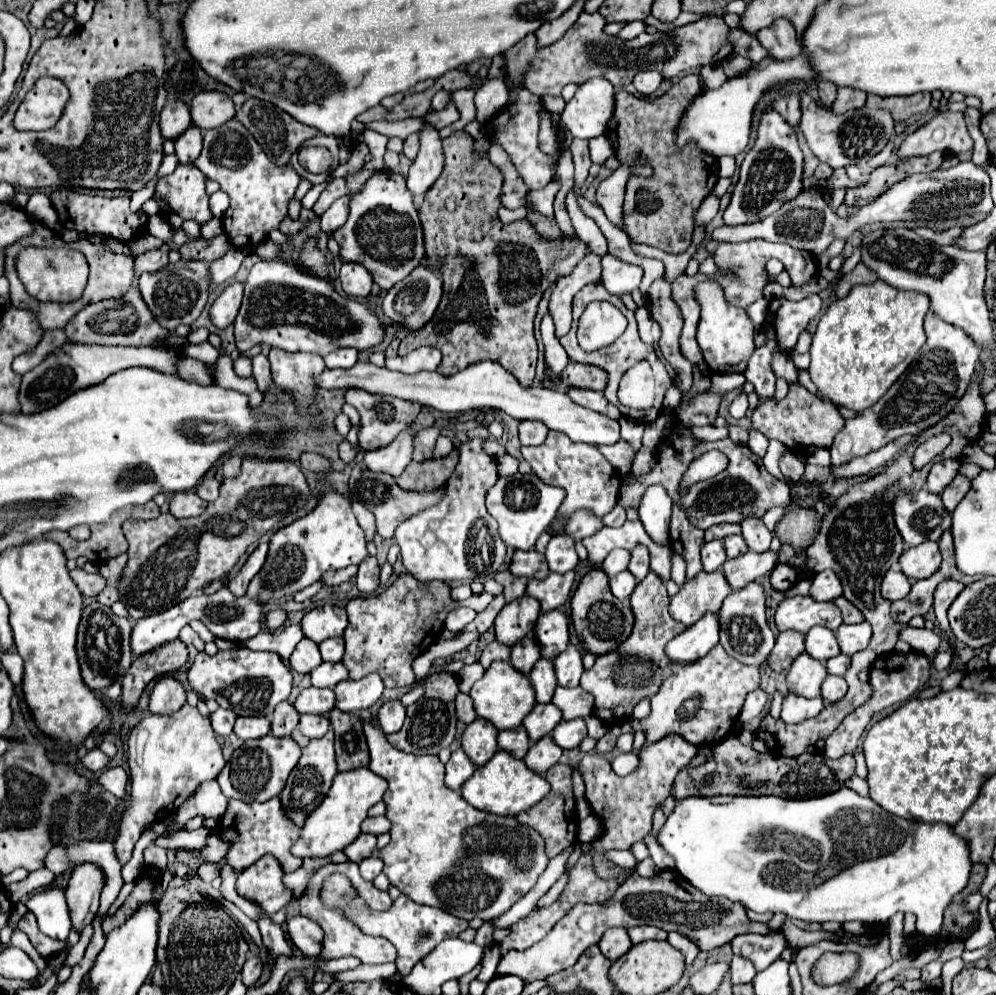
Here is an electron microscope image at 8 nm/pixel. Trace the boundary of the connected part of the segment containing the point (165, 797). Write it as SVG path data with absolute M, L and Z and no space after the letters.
M186 703L174 715L148 715L132 729L128 739L128 765L130 803L120 815L118 835L114 839L114 853L122 865L130 861L134 843L140 839L144 827L176 811L200 783L216 779L226 761L216 743L210 719L202 717L198 709Z

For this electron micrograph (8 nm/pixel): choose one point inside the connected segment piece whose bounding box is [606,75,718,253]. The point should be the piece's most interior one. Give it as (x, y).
(659, 210)

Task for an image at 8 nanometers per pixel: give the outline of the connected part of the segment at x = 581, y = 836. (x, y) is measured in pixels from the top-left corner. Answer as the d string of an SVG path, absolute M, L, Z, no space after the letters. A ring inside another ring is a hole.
M590 815L584 821L580 821L580 825L578 825L578 841L580 843L594 841L594 837L598 837L598 833L602 833L602 825L600 825L598 817Z

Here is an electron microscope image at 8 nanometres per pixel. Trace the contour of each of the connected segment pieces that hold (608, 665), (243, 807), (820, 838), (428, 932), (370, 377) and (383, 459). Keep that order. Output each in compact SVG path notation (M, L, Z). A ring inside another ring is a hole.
M648 573L648 577L636 585L636 589L630 595L630 605L636 617L632 635L614 651L606 653L602 657L596 657L596 663L590 671L582 675L582 689L590 691L594 695L594 715L600 717L606 723L616 723L616 717L612 713L612 707L626 707L624 699L628 699L626 715L630 717L634 705L642 697L652 697L658 691L658 685L664 681L664 669L668 667L664 647L670 639L674 639L678 633L682 633L686 627L678 621L674 621L668 613L670 597L666 593L666 585L656 573ZM616 679L624 679L628 683L620 683Z
M278 795L268 799L268 801L264 801L264 803L258 803L258 801L244 803L244 801L238 801L238 799L228 799L228 809L220 817L218 829L220 829L222 841L228 843L226 863L234 871L246 869L248 865L252 865L256 859L260 859L266 853L274 855L280 861L280 865L284 867L286 873L290 873L290 871L294 871L294 869L298 869L302 865L302 859L294 857L290 853L290 845L298 837L298 827L294 825L294 821L290 821L284 815Z
M842 787L836 793L818 797L818 799L782 799L782 797L690 797L676 803L676 809L670 813L666 825L662 827L658 835L658 843L674 857L676 871L690 881L696 889L702 893L708 893L712 897L726 897L730 901L742 903L746 909L758 911L758 913L784 913L786 917L800 919L806 923L826 923L826 921L864 921L864 923L884 923L894 913L912 913L916 915L916 929L918 933L932 937L942 927L942 917L946 907L952 903L952 897L960 893L968 885L972 859L968 841L954 833L952 825L946 823L920 823L920 821L908 821L902 817L896 817L888 811L884 811L880 805L876 805L870 797L862 797L854 793L848 787Z
M332 873L324 879L324 885L322 885L322 891L320 891L320 899L322 903L328 907L328 909L334 909L334 911L340 911L344 915L346 921L354 923L362 933L366 935L380 935L380 937L386 937L398 951L398 957L396 957L396 965L398 965L398 973L404 977L412 971L412 967L424 959L442 939L446 937L458 937L466 927L468 923L442 911L442 909L434 909L434 907L428 907L428 905L418 905L414 901L410 901L406 895L400 895L392 907L388 911L372 911L364 899L354 891L354 887L350 885L350 879L340 875L340 873Z
M358 361L350 369L324 369L320 375L314 377L314 383L322 389L364 389L368 393L412 399L420 405L434 407L438 411L444 411L450 415L472 411L478 407L494 407L520 421L522 419L542 421L548 429L566 433L572 441L582 441L582 443L590 443L590 445L616 443L618 433L620 433L618 421L612 421L606 415L600 415L596 411L576 405L566 395L566 387L560 387L560 389L522 387L506 369L502 369L498 363L490 363L490 361L474 363L470 369L464 369L464 371L456 373L454 377L442 377L440 373L404 375L404 373L388 371L384 367L376 367L372 363Z
M404 429L396 441L392 441L384 449L366 451L364 463L374 473L388 473L392 477L400 477L404 467L412 461L412 429Z

